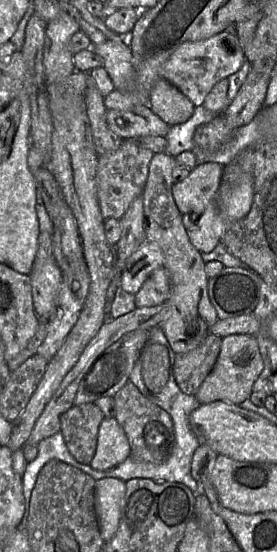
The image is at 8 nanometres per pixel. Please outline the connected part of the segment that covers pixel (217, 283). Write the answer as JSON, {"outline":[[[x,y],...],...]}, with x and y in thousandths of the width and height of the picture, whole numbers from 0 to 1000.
{"outline":[[[809,484],[783,498],[755,504],[751,536],[787,576],[798,580],[913,567],[935,542],[939,513],[935,498],[892,484]]]}

